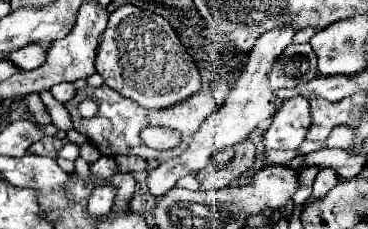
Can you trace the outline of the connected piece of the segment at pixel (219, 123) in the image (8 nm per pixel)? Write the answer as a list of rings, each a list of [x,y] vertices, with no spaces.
[[[278,27],[276,31],[268,31],[264,33],[254,49],[250,51],[248,55],[248,63],[246,63],[246,69],[244,73],[240,75],[240,79],[236,81],[234,85],[234,91],[228,95],[224,107],[220,107],[216,113],[212,113],[206,123],[200,127],[200,131],[194,135],[194,141],[192,145],[180,155],[180,157],[174,157],[174,159],[168,159],[164,161],[160,167],[148,171],[148,189],[154,197],[160,197],[164,195],[166,191],[170,191],[176,181],[188,173],[196,173],[200,169],[204,169],[210,161],[210,157],[218,151],[222,151],[224,147],[232,147],[240,141],[244,141],[256,127],[268,123],[268,119],[272,117],[272,111],[274,111],[274,101],[272,101],[272,91],[270,91],[270,85],[268,85],[268,75],[272,73],[272,67],[274,67],[274,61],[280,57],[280,53],[292,43],[292,37],[294,37],[296,31],[292,31],[292,27]]]

